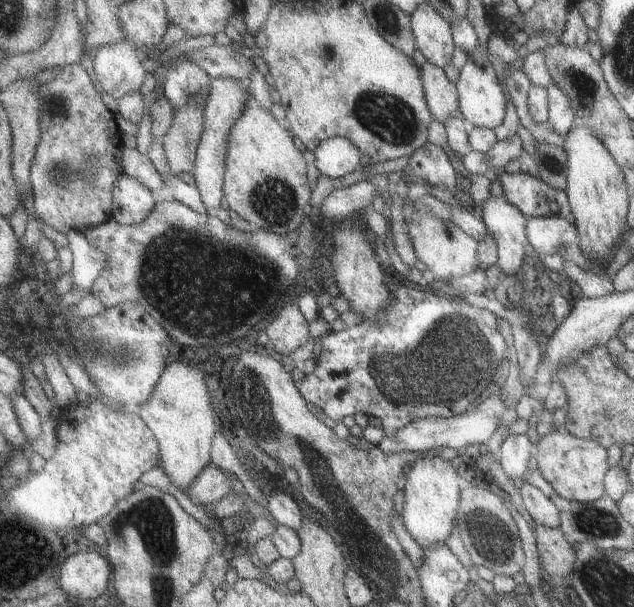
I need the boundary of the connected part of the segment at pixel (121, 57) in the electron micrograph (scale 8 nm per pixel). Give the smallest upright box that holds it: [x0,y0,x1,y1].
[94,40,148,100]

